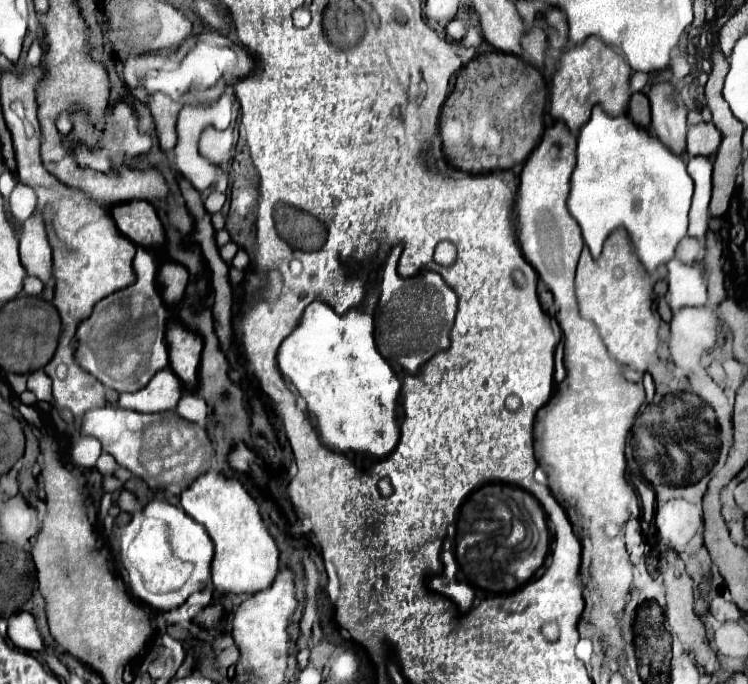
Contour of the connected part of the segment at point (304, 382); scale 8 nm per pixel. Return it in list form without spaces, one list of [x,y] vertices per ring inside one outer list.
[[[371,283],[363,307],[343,315],[337,315],[323,301],[309,303],[297,329],[289,333],[277,353],[279,371],[305,399],[321,443],[337,453],[357,451],[387,457],[399,441],[397,405],[401,383],[375,347],[373,307],[377,299],[379,289]]]

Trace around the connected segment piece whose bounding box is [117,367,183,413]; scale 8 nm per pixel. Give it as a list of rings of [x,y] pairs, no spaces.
[[[165,367],[143,389],[139,389],[135,393],[119,395],[117,407],[137,409],[141,413],[171,411],[177,407],[181,395],[183,395],[183,385],[181,385],[179,377],[173,373],[171,367]]]

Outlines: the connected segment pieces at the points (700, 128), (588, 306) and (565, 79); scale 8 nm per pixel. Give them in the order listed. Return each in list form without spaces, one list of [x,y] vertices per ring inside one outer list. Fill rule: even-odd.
[[[697,123],[689,127],[687,133],[687,153],[689,157],[715,157],[721,145],[721,131],[713,123]]]
[[[617,229],[609,241],[603,245],[601,257],[593,261],[589,249],[583,249],[577,277],[575,277],[575,293],[581,309],[581,317],[593,321],[607,345],[607,351],[613,359],[621,365],[627,365],[635,371],[645,373],[655,349],[659,345],[659,315],[653,311],[655,293],[653,293],[655,279],[641,269],[641,261],[637,261],[633,247],[629,245],[629,237]]]
[[[589,37],[583,45],[569,49],[559,59],[557,71],[551,77],[551,117],[565,121],[569,131],[577,135],[581,125],[589,121],[589,113],[595,103],[601,105],[611,117],[617,117],[617,113],[627,113],[631,99],[629,81],[631,69],[625,57],[611,45],[605,45],[599,37]]]

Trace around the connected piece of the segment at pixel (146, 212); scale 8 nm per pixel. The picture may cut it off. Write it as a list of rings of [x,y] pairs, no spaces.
[[[129,201],[125,205],[113,205],[111,217],[119,231],[133,243],[151,249],[163,247],[163,223],[159,221],[157,211],[149,201]]]

